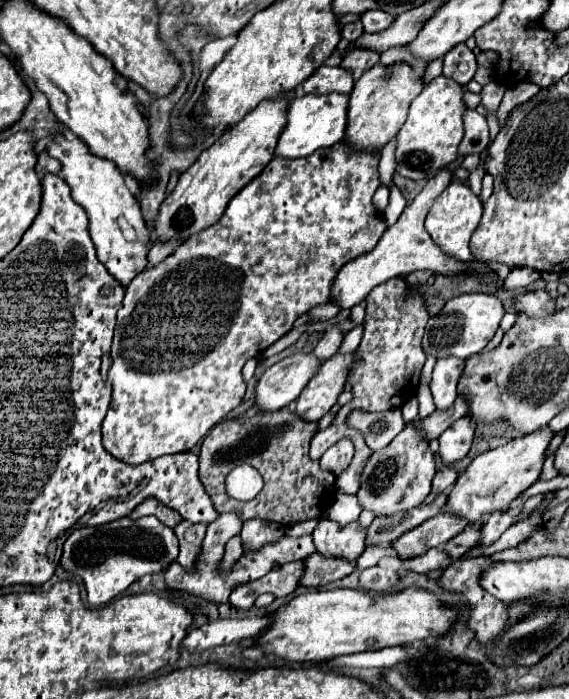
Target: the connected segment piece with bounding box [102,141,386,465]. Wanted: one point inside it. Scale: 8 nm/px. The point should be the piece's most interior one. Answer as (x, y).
(187, 325)

